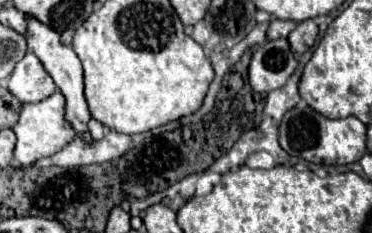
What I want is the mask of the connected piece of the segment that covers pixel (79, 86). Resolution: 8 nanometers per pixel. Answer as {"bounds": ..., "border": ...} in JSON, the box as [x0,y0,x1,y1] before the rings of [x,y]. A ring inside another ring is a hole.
{"bounds":[26,16,92,140],"border":[[[26,16],[26,22],[28,22],[28,28],[26,28],[26,40],[28,40],[28,48],[38,56],[38,60],[42,62],[44,70],[52,76],[54,84],[60,88],[60,92],[66,96],[66,120],[74,126],[74,130],[78,134],[82,134],[86,140],[92,140],[90,138],[90,132],[88,132],[88,120],[90,120],[90,112],[88,112],[88,104],[86,104],[86,98],[84,98],[84,80],[82,80],[82,64],[76,56],[76,52],[62,44],[60,42],[60,34],[56,30],[52,30],[50,26],[42,24],[40,20],[32,18],[32,16]]]}

